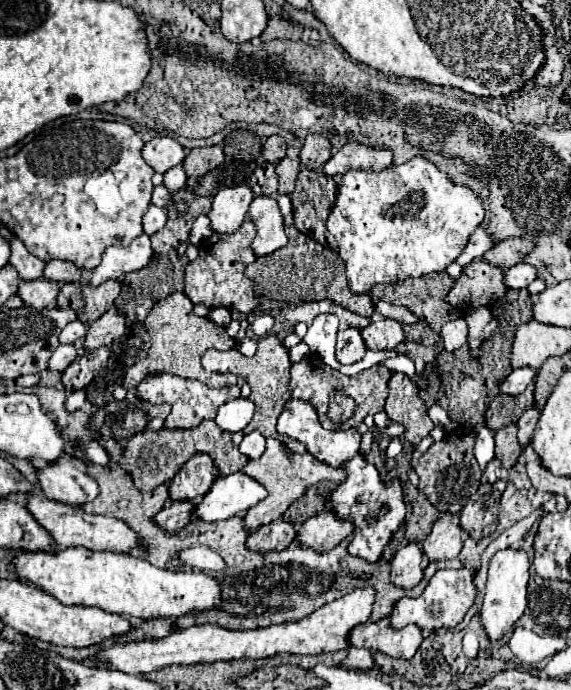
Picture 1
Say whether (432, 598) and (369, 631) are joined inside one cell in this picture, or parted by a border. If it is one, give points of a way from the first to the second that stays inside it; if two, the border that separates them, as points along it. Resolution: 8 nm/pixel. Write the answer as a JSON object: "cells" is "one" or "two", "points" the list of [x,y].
{"cells":"two","points":[[386,619],[389,622],[389,625],[394,627],[394,630],[402,630],[402,628],[405,628],[410,624],[415,624],[422,631]]}

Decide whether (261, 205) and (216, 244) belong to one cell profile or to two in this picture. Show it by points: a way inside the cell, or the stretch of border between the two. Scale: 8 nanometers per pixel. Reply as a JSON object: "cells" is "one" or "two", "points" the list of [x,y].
{"cells":"two","points":[[247,217],[250,217],[251,221],[255,222],[255,229],[257,229],[257,234],[252,242],[252,248],[257,257]]}

